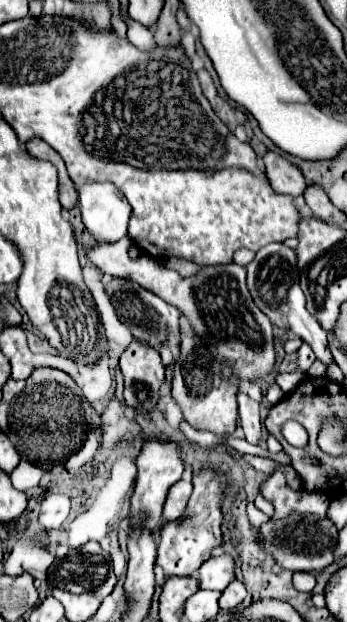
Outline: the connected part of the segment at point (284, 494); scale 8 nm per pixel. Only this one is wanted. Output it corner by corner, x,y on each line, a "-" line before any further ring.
276,470
260,490
264,498
274,504
274,520
282,520
292,512
323,517
329,506
329,498
322,492
307,493
288,488
284,470

